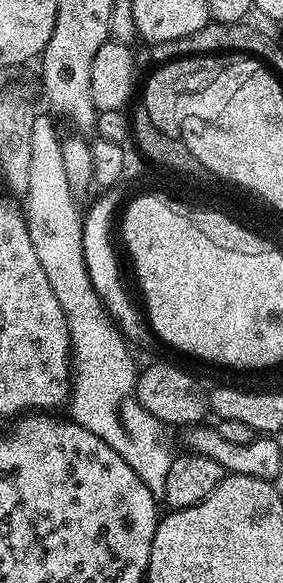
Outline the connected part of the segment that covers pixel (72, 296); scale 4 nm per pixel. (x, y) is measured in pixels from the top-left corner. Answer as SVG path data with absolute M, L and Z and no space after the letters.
M38 116L33 125L32 168L28 168L24 213L32 236L32 248L36 248L40 268L44 268L52 292L56 292L56 300L60 300L60 308L64 308L70 333L72 381L68 414L73 422L88 428L92 436L100 436L100 440L104 440L104 444L108 444L108 448L120 455L124 464L144 480L148 492L162 500L164 480L168 480L168 468L176 454L170 451L169 440L162 438L163 423L153 418L138 402L139 367L134 367L127 339L108 315L89 279L82 243L83 213L78 212L74 203L76 195L70 186L68 172L64 172L62 138L54 127L55 119L50 118Z

